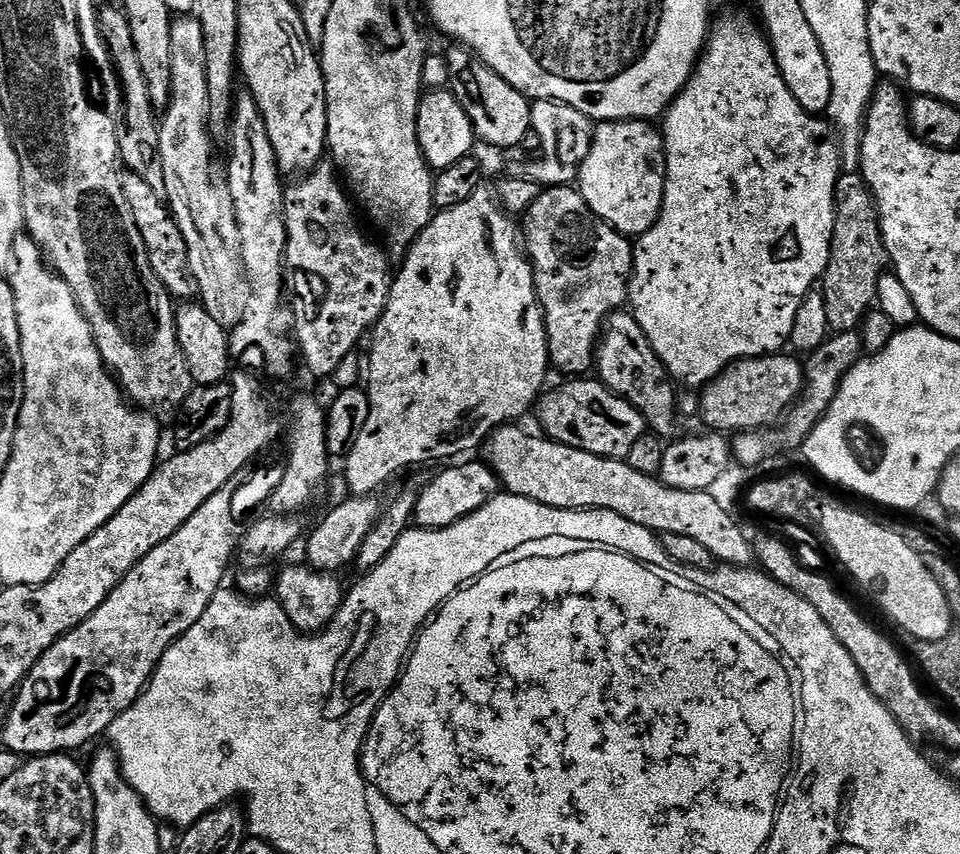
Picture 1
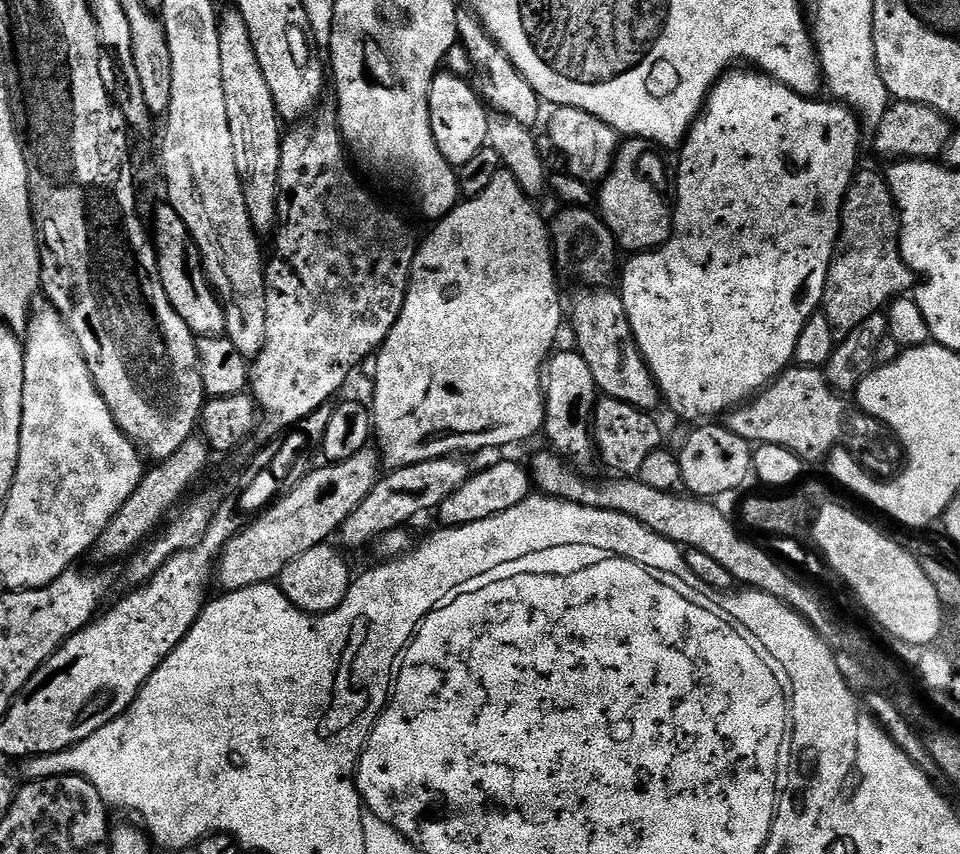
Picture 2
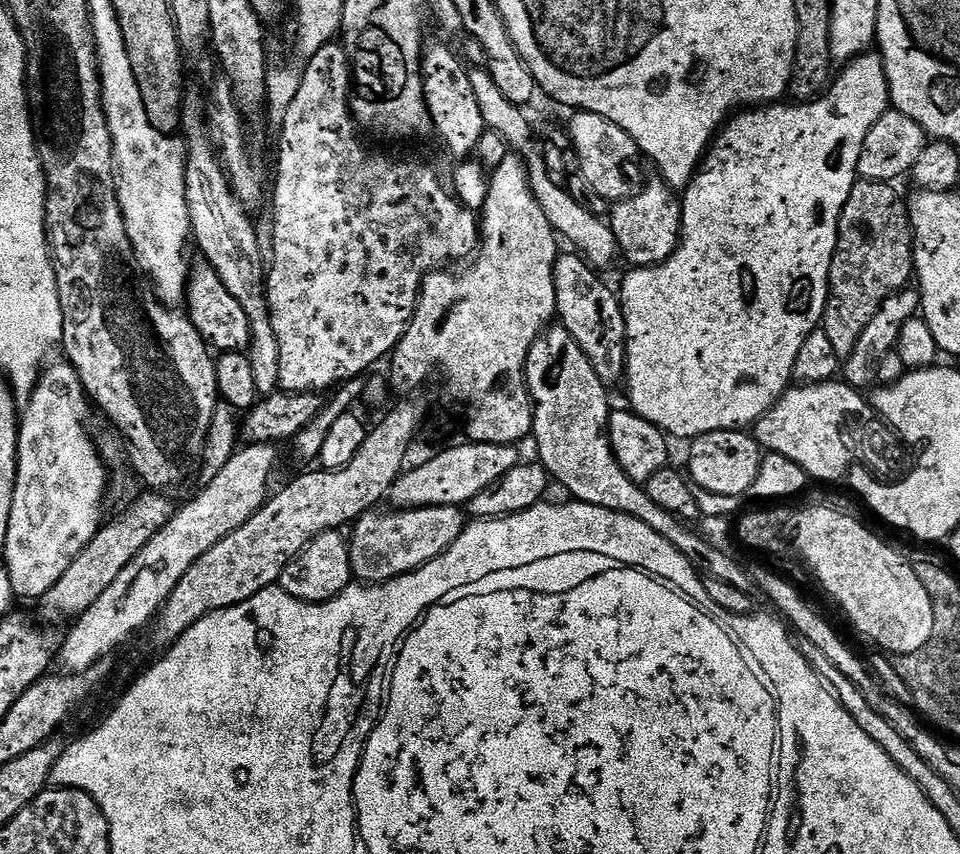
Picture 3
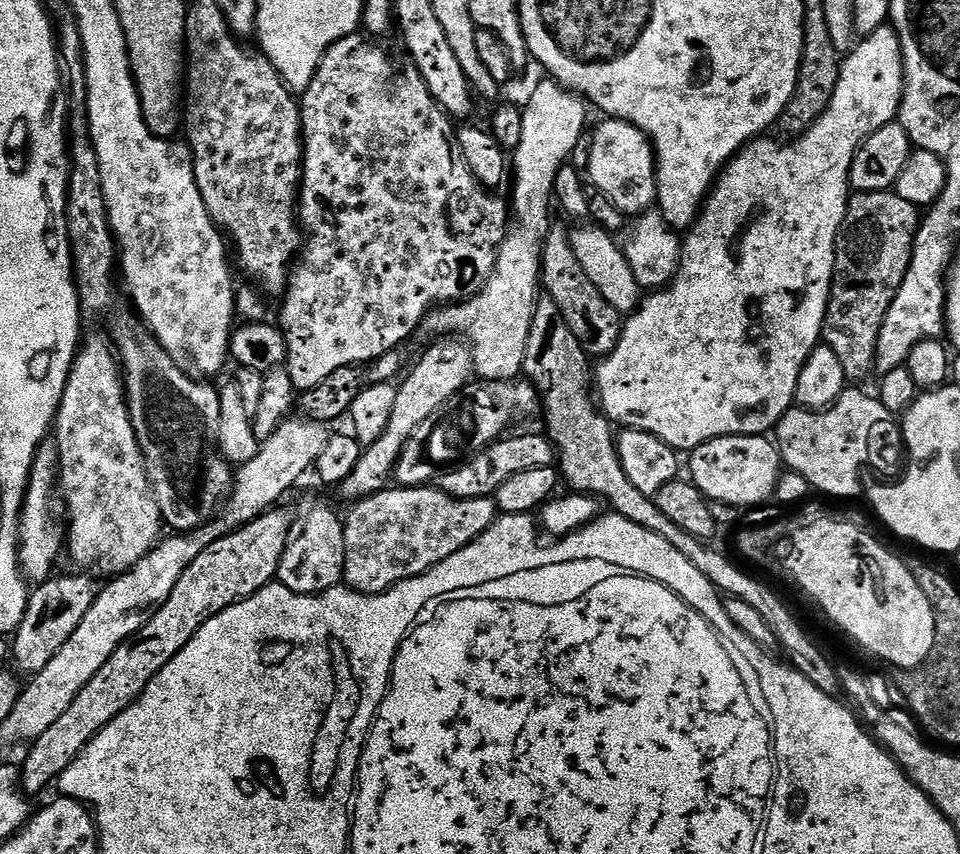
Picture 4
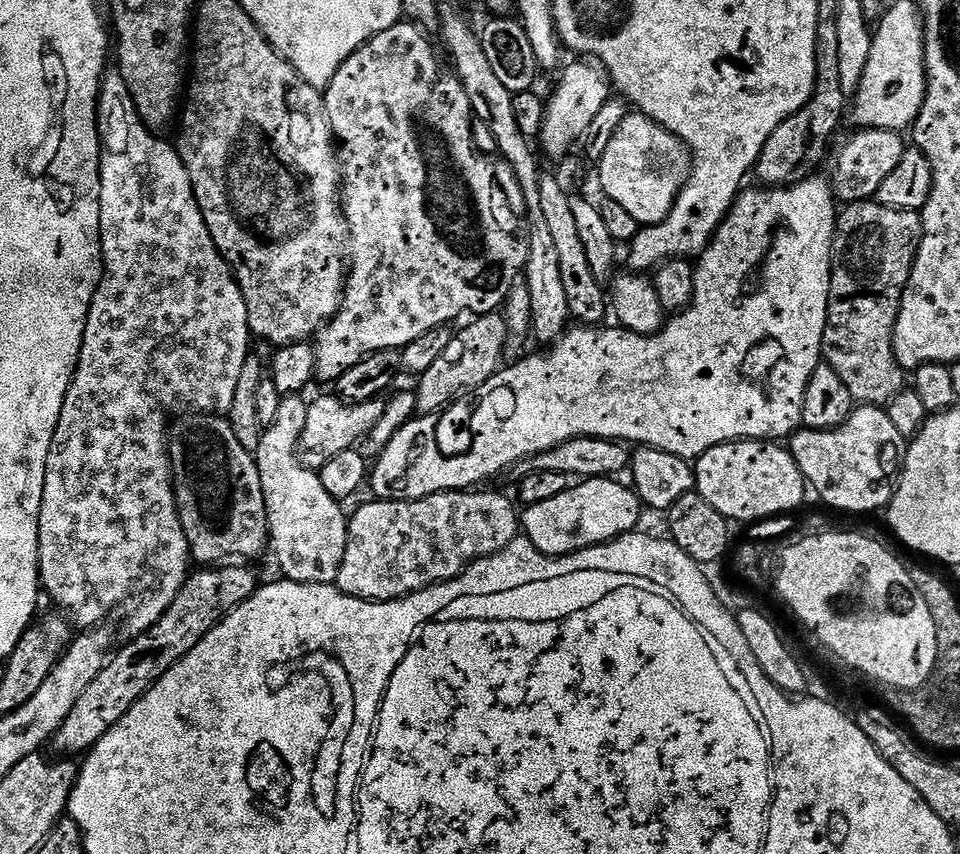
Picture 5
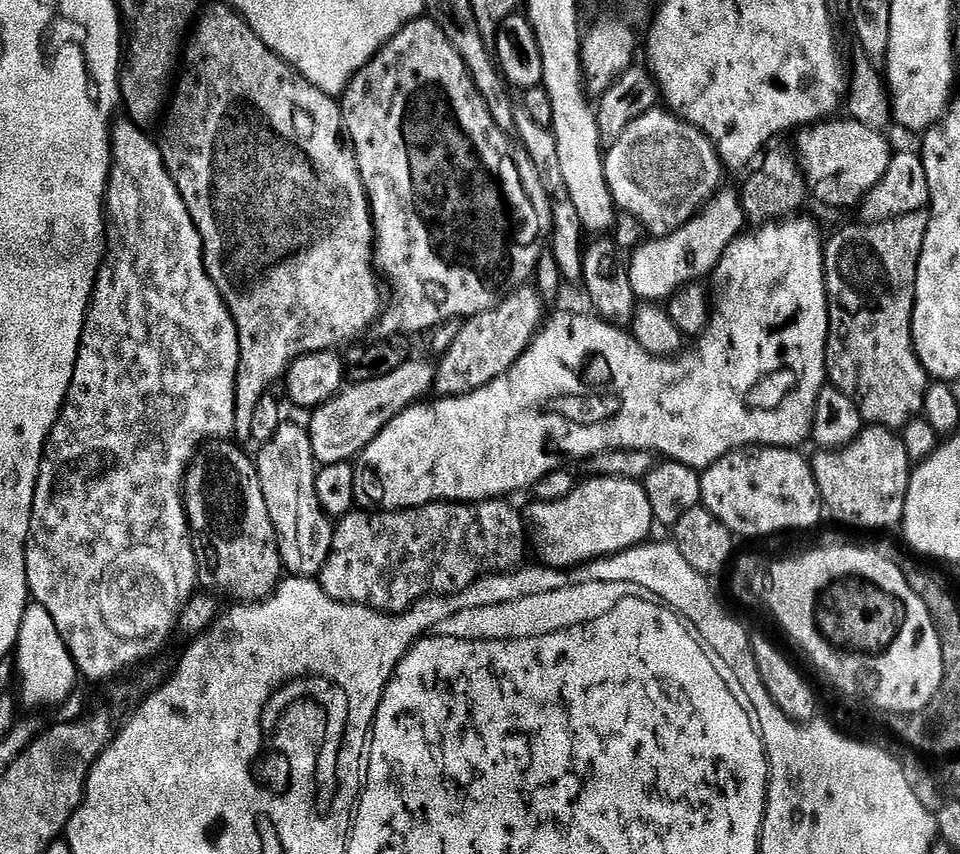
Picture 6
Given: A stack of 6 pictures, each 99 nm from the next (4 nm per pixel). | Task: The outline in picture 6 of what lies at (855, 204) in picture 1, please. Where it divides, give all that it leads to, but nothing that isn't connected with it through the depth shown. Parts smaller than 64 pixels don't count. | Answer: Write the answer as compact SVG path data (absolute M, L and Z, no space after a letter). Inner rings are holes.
M927 211L911 212L905 216L899 216L893 220L883 220L877 224L865 224L855 222L849 228L836 232L827 237L824 245L824 281L826 282L826 294L828 295L828 341L826 342L826 354L824 355L824 371L831 387L842 390L854 406L858 406L858 414L862 414L865 425L877 424L883 428L901 430L924 411L926 394L930 377L928 371L922 366L918 354L914 350L914 338L912 337L912 315L914 314L914 298L916 297L916 275L918 274L918 262L922 254L922 242L926 242L926 230L928 229Z

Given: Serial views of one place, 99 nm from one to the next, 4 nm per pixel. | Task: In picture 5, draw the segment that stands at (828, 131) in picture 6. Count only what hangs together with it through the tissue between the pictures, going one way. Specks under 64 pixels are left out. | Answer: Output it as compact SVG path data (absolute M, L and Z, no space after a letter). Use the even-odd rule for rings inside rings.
M862 128L853 131L853 136L841 146L836 152L836 165L832 168L832 176L830 175L830 183L832 191L836 194L837 201L843 202L845 205L856 204L859 200L873 199L878 190L878 186L882 186L882 182L886 182L886 177L898 166L898 162L902 162L906 151L906 140L904 140L899 131L891 128Z

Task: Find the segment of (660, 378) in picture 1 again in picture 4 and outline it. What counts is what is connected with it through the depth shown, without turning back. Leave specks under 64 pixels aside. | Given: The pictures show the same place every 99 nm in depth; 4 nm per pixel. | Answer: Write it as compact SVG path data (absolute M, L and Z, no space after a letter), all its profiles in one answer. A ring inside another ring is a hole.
M556 226L549 232L548 241L544 244L542 280L547 293L558 302L566 322L570 322L570 330L574 330L578 342L589 357L603 358L616 349L622 327L621 313L616 312L610 302L606 302L598 286L594 286L586 274L582 262L578 260L578 254L574 252L569 229Z

